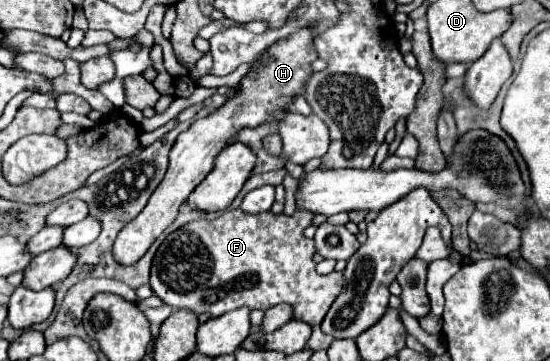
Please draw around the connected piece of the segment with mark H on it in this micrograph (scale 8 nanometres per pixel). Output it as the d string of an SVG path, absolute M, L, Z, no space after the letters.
M298 30L296 34L288 36L286 40L272 46L272 50L266 50L260 58L262 66L254 72L250 72L240 82L238 94L228 100L222 108L212 112L206 118L194 120L192 126L182 132L170 152L170 166L164 176L164 182L154 190L152 198L144 206L144 210L128 222L114 242L114 260L122 266L136 264L148 248L154 244L154 240L176 220L178 208L182 202L186 202L188 194L204 180L204 176L212 170L216 154L232 140L232 136L246 126L258 126L266 120L276 120L280 114L284 114L286 106L290 106L292 96L302 94L302 86L312 74L310 64L316 60L316 50L312 50L312 38L314 34L310 30Z

